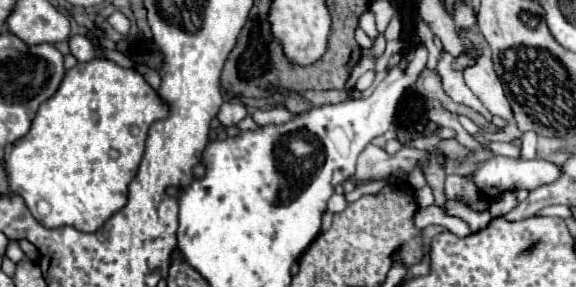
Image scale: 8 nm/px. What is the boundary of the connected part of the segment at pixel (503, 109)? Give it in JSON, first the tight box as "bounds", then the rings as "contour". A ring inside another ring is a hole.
{"bounds":[463,35,513,119],"contour":[[[467,35],[467,41],[475,41],[475,45],[483,45],[483,57],[471,65],[471,69],[463,69],[463,77],[467,87],[477,95],[477,99],[485,105],[485,109],[491,115],[499,115],[503,119],[513,119],[509,101],[503,93],[503,85],[497,79],[491,63],[491,53],[487,51],[487,45],[481,37],[471,37]]]}

